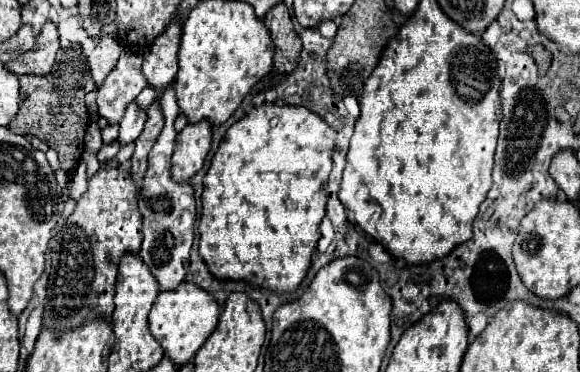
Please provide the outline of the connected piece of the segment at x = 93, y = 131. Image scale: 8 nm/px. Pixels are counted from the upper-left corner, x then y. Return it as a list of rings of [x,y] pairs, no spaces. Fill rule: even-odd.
[[[99,115],[93,117],[93,123],[87,127],[87,133],[85,133],[85,149],[93,151],[93,153],[97,153],[99,147],[103,145],[103,141],[101,141],[101,127],[99,127],[97,119],[99,119]]]

